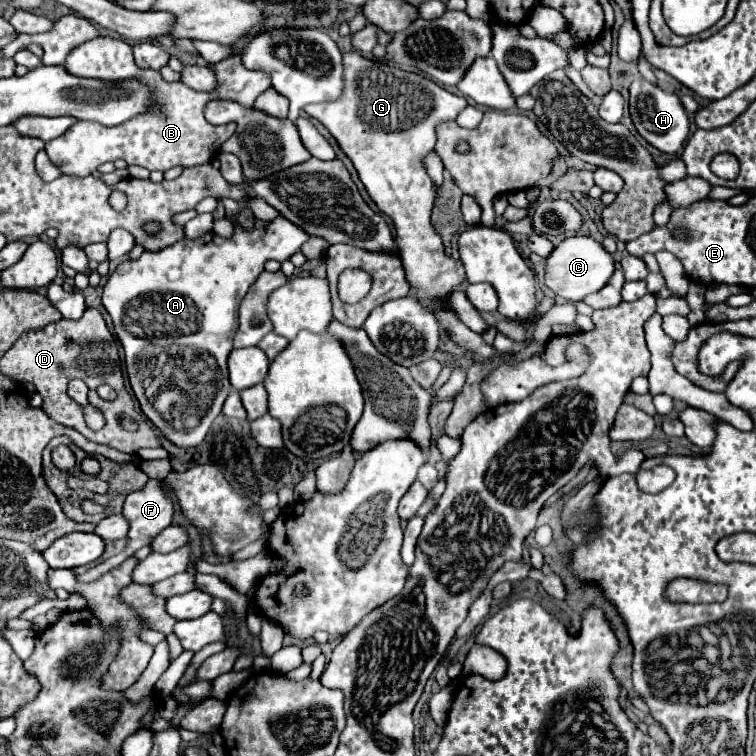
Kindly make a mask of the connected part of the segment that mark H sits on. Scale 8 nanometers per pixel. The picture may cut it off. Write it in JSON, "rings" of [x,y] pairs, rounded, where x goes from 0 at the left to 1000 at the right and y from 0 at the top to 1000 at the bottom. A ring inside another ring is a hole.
{"rings":[[[841,104],[833,112],[833,155],[844,171],[844,176],[868,197],[878,202],[897,202],[910,187],[913,179],[913,157],[910,149],[905,147],[899,128],[894,123],[878,120],[876,115],[854,107],[854,104]]]}

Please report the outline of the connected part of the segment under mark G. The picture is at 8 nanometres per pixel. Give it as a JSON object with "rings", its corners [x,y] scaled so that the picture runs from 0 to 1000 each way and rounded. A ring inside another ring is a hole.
{"rings":[[[458,67],[452,73],[452,86],[452,126],[444,134],[413,136],[402,142],[402,147],[437,173],[450,197],[471,221],[476,239],[497,274],[519,290],[529,343],[537,356],[537,369],[550,385],[550,396],[577,411],[577,419],[590,433],[595,446],[611,462],[622,462],[627,478],[640,478],[656,470],[656,464],[640,454],[635,440],[614,433],[614,427],[608,427],[608,422],[603,422],[603,417],[598,417],[598,411],[587,403],[593,385],[603,382],[614,372],[614,351],[587,335],[585,316],[569,295],[569,279],[579,255],[563,229],[561,208],[577,192],[577,163],[601,160],[619,142],[616,128],[601,126],[550,97],[481,78],[471,67]]]}

